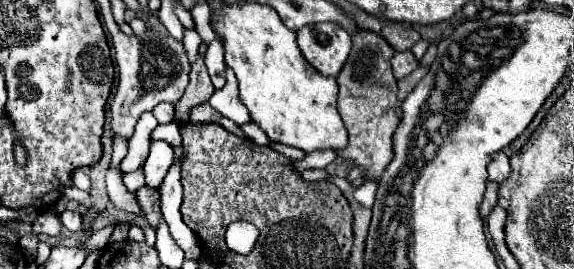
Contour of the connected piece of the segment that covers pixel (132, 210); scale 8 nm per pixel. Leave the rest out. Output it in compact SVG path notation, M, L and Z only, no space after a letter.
M110 170L106 174L106 186L108 186L108 196L110 196L110 202L116 210L120 212L126 212L126 214L132 214L132 216L138 216L138 218L144 218L144 210L142 206L138 204L138 198L134 198L132 192L128 192L128 188L124 188L124 182L120 180L120 174Z

